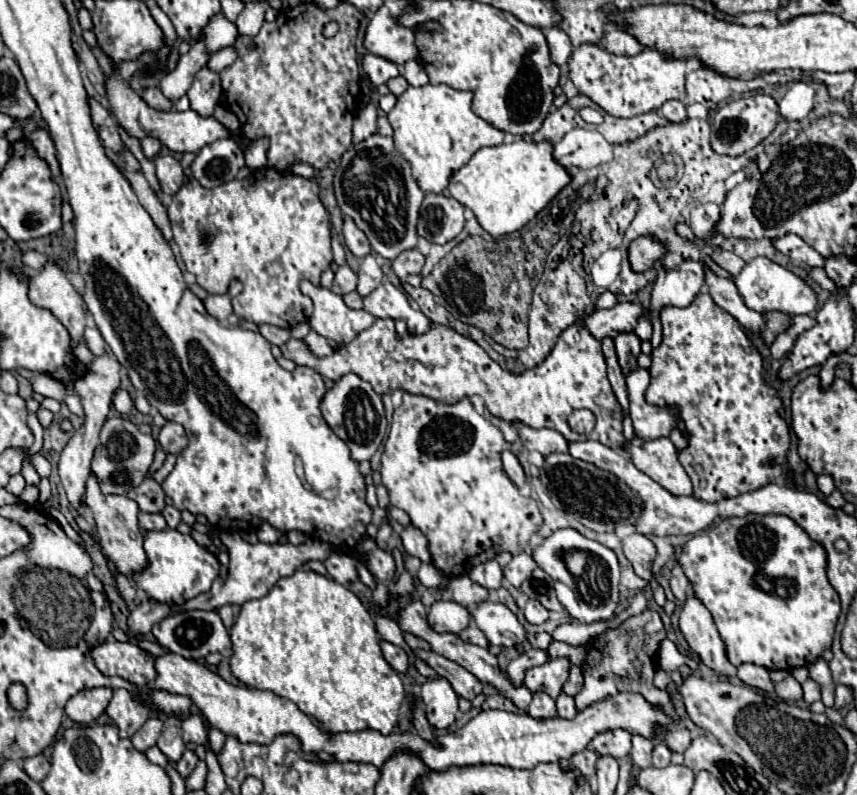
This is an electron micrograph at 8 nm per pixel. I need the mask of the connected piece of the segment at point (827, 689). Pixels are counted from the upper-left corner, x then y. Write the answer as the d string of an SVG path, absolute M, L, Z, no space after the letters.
M818 659L816 663L812 663L810 667L810 677L820 683L822 687L822 701L826 707L834 707L834 681L832 681L832 675L830 675L830 669L828 669L828 663L824 659Z

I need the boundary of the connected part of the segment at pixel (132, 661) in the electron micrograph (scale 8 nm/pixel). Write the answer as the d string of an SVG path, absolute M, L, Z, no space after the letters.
M108 639L90 651L94 665L104 675L118 675L134 685L152 683L154 673L154 657L140 649L136 643L120 643L116 639Z

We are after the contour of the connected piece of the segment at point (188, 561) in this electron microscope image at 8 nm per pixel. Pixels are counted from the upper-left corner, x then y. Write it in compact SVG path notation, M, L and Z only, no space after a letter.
M176 529L144 533L144 549L150 569L158 569L158 573L162 573L162 581L166 581L166 589L170 589L170 597L174 597L174 603L182 603L190 597L196 597L198 593L208 591L218 577L218 559L208 549L200 547L190 535L182 535Z

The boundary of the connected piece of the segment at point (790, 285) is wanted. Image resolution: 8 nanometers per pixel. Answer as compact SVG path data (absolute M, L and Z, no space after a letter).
M756 257L746 267L740 271L740 275L734 279L738 293L742 295L746 307L760 311L760 313L770 313L770 311L780 311L788 315L812 315L816 311L816 295L814 291L798 279L794 273L788 269L776 265L768 257Z

